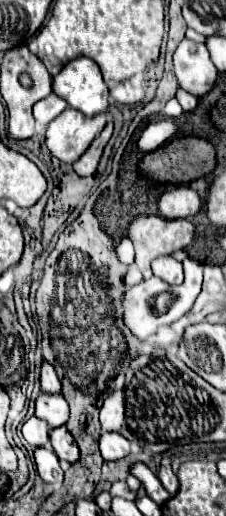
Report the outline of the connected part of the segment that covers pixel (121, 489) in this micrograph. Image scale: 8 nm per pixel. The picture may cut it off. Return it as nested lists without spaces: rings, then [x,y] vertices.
[[[114,482],[112,488],[110,488],[110,494],[112,496],[122,496],[126,500],[136,500],[138,498],[138,492],[132,492],[126,482]]]

